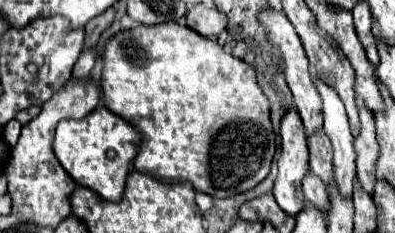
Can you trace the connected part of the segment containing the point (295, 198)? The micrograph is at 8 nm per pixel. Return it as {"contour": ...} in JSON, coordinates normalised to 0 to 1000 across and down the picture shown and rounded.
{"contour":[[[729,476],[709,536],[714,665],[704,682],[704,768],[694,785],[694,845],[709,897],[739,931],[765,906],[759,794],[780,717],[775,571],[749,476]]]}

